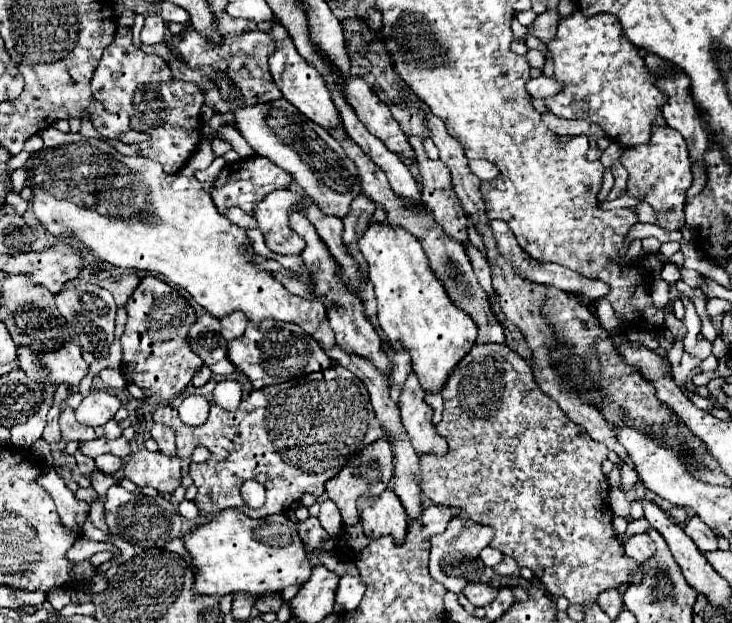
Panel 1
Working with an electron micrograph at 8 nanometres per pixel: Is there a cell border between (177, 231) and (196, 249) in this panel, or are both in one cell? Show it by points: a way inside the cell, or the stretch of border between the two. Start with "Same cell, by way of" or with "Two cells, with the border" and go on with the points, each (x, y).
Same cell, by way of (189, 237)

